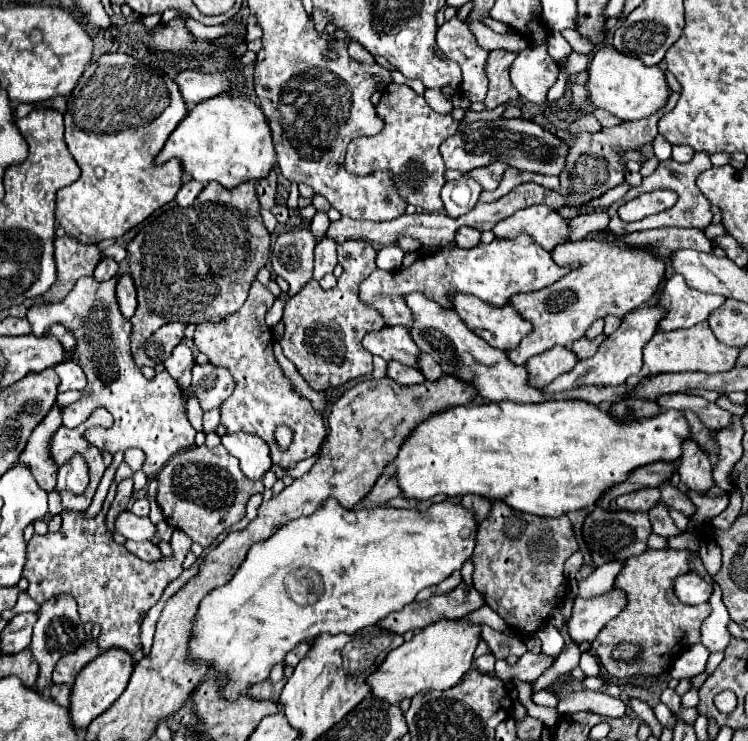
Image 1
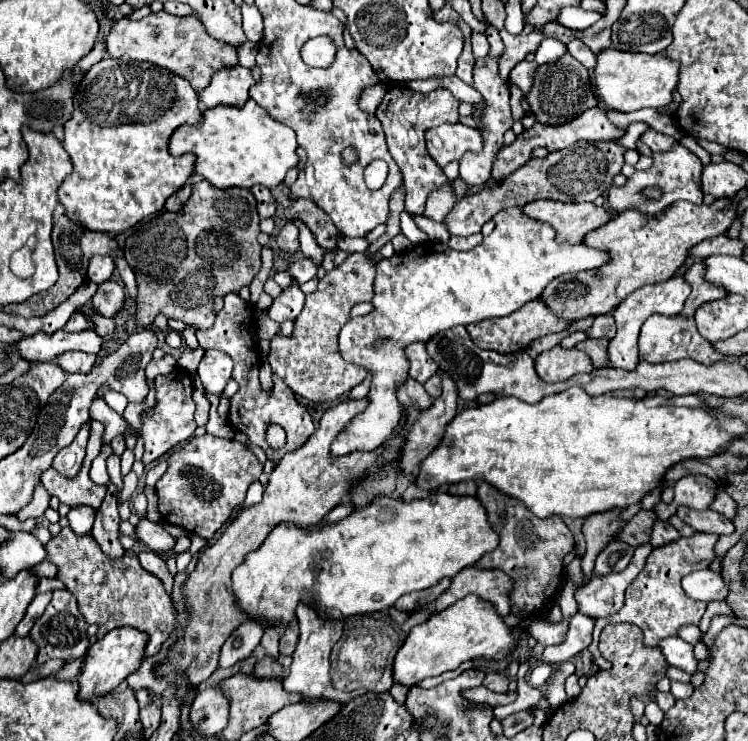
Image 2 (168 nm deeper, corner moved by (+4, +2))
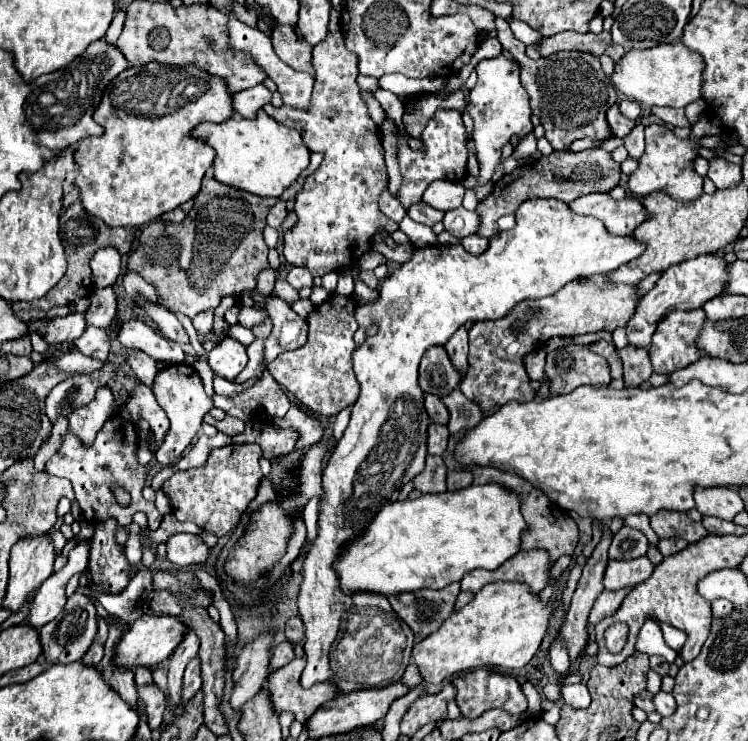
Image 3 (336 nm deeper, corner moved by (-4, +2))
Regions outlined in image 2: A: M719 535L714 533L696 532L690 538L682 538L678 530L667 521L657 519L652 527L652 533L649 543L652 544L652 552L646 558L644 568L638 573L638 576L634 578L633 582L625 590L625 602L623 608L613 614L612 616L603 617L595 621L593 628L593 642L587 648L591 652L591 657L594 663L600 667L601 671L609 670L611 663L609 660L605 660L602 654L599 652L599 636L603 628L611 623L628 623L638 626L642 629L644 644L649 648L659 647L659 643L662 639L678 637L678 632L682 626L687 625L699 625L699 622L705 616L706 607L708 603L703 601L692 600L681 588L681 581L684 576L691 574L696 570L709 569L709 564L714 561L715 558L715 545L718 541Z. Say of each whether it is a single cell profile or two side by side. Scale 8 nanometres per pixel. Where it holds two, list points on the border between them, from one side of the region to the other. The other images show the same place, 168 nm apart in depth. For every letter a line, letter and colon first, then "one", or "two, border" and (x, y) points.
A: two, border (681, 537), (667, 543), (653, 548)

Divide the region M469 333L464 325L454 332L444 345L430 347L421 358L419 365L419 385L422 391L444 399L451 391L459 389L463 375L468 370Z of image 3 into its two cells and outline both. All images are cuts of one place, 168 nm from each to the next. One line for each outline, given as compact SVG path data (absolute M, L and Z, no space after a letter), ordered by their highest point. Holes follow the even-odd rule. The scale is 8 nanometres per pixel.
M464 325L454 332L444 345L448 357L455 367L462 373L468 370L469 333Z
M443 345L430 347L421 358L419 385L425 393L444 399L451 391L459 389L463 375L451 362Z

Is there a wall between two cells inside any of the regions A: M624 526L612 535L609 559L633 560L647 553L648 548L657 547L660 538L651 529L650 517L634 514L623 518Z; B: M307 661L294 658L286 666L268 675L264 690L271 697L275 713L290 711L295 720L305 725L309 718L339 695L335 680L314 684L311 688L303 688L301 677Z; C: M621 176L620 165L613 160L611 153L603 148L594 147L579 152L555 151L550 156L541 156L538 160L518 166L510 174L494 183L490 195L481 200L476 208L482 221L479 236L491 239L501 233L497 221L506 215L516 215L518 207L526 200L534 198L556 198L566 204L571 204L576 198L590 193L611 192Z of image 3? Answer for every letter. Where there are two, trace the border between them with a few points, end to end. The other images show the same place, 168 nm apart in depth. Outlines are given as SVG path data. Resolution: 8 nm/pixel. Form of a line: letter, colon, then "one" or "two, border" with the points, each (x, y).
A: two, border (624, 525), (638, 529), (646, 537), (649, 546)
B: one
C: one

